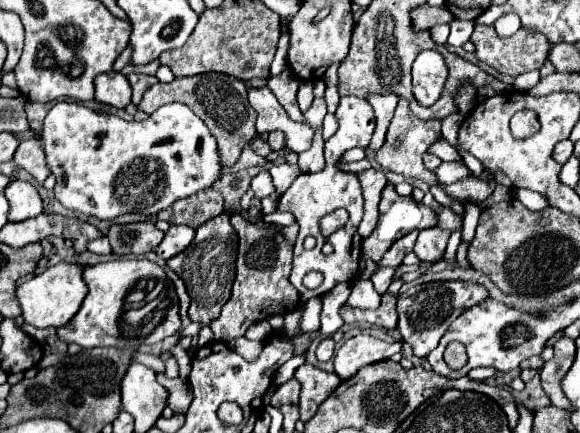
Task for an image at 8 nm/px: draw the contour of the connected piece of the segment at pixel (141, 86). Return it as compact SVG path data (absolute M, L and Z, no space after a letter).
M131 73L131 75L127 75L127 79L129 79L131 89L133 89L133 99L131 99L131 101L133 101L135 105L139 105L143 93L145 93L151 85L157 83L157 77L153 77L153 75L143 75L143 73Z

